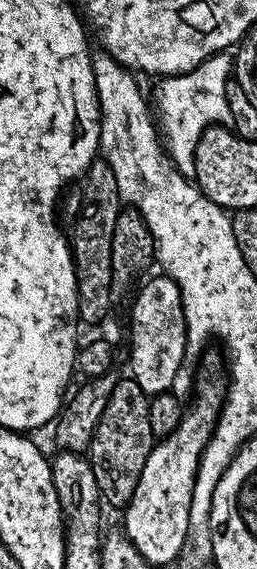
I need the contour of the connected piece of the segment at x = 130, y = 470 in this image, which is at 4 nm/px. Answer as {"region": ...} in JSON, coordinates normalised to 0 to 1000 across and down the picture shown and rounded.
{"region":[[[510,661],[471,663],[444,675],[444,689],[428,689],[428,703],[412,703],[397,738],[381,738],[350,786],[350,810],[366,822],[366,844],[381,844],[393,877],[416,888],[424,882],[463,893],[494,891],[537,858],[553,822],[591,800],[599,768],[576,729],[580,701],[584,694],[553,689]]]}

